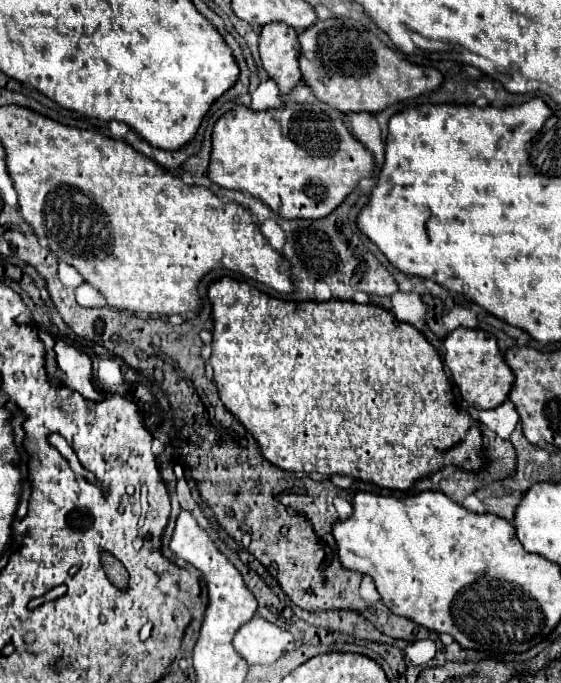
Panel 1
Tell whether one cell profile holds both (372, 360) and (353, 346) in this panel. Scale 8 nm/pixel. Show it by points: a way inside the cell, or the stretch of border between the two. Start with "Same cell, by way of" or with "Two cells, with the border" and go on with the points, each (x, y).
Same cell, by way of (356, 359)

